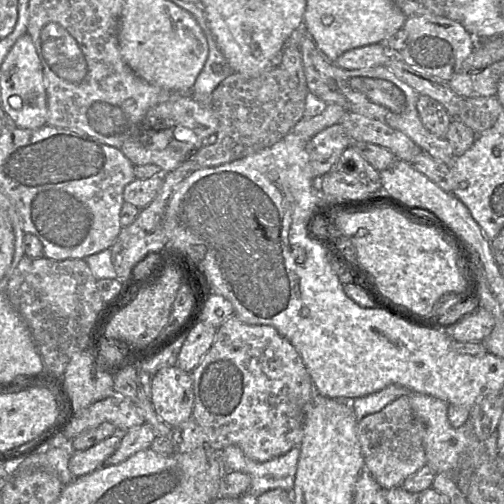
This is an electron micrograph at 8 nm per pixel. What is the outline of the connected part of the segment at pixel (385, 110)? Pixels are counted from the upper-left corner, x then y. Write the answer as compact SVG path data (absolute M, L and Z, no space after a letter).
M307 33L301 39L300 50L308 91L324 103L337 104L346 111L384 122L391 128L404 133L422 151L438 161L450 164L455 158L446 138L435 136L423 126L416 110L418 94L408 84L398 79L387 67L341 68L326 59Z

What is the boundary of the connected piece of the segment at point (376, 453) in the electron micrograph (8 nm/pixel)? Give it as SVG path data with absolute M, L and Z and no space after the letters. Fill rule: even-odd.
M410 394L402 395L379 412L357 422L357 438L365 465L383 490L401 487L409 475L427 464L423 444L424 426L413 413L409 397Z

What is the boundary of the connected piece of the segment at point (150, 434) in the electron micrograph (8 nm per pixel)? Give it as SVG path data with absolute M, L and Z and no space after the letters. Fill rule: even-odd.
M138 425L121 433L121 442L117 450L104 463L103 466L117 465L135 453L148 449L155 439L155 433L147 425Z

